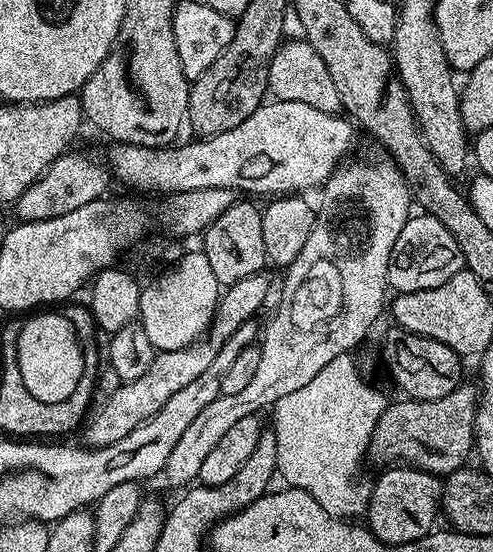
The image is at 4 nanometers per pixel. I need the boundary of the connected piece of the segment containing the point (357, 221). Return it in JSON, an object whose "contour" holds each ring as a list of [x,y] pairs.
{"contour":[[[392,160],[386,161],[353,161],[342,163],[337,166],[337,170],[326,179],[321,193],[321,205],[316,206],[317,218],[311,227],[311,235],[307,235],[307,243],[303,246],[303,251],[299,251],[299,255],[295,258],[295,263],[291,263],[284,270],[285,286],[281,289],[281,306],[277,309],[277,314],[273,317],[273,322],[269,326],[264,326],[263,336],[259,341],[261,354],[259,355],[259,371],[255,371],[254,377],[251,379],[250,385],[243,391],[238,391],[235,395],[221,395],[216,401],[207,403],[207,407],[203,407],[203,411],[199,411],[199,416],[187,426],[187,431],[183,431],[183,436],[179,438],[179,443],[175,443],[171,455],[167,455],[167,463],[163,470],[163,478],[176,491],[184,490],[186,487],[192,486],[199,478],[199,467],[203,467],[203,459],[207,459],[207,455],[218,445],[219,439],[223,437],[224,432],[228,431],[234,423],[239,423],[239,419],[244,417],[252,417],[260,414],[260,409],[268,410],[270,407],[279,403],[279,399],[283,399],[283,395],[291,395],[291,391],[299,391],[299,387],[303,387],[306,383],[311,383],[311,379],[315,379],[317,370],[328,367],[331,359],[335,359],[340,353],[349,353],[353,348],[364,339],[369,333],[369,328],[376,323],[381,317],[381,312],[386,312],[387,297],[385,301],[385,293],[389,289],[389,260],[391,259],[391,247],[395,247],[395,239],[399,239],[399,231],[403,231],[403,227],[409,221],[411,216],[411,198],[409,188],[405,182],[405,176],[401,174],[400,169]]]}

